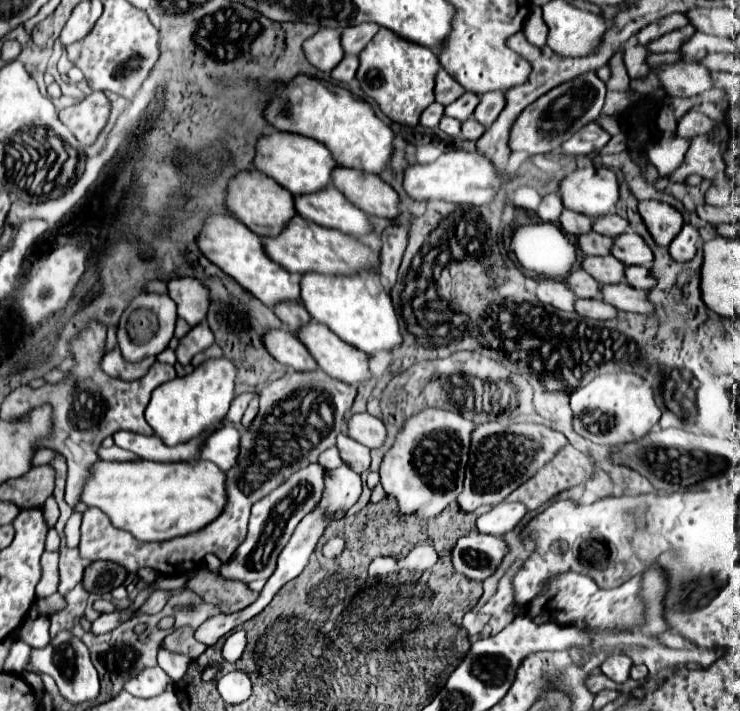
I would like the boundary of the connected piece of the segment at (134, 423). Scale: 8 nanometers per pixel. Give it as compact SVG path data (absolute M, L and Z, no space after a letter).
M89 320L87 328L81 330L69 342L69 352L75 358L75 366L69 370L67 378L63 378L57 384L45 384L37 390L29 386L19 386L5 398L1 406L1 420L23 420L31 408L51 404L53 408L51 436L47 436L47 440L39 440L39 444L35 444L35 450L49 448L65 456L69 464L65 500L69 506L75 506L79 502L81 488L89 476L89 466L97 462L97 448L103 438L113 436L119 430L133 430L137 434L153 434L153 428L145 422L145 416L143 416L145 406L149 404L151 392L157 386L175 378L173 366L159 364L159 362L155 362L143 378L133 380L133 382L107 376L101 370L101 360L105 356L105 338L107 338L107 326L97 320Z

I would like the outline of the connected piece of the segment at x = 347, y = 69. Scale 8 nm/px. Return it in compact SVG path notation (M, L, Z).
M345 56L345 58L335 66L335 70L331 72L331 76L333 76L337 82L351 82L351 80L355 78L357 66L359 66L357 56Z

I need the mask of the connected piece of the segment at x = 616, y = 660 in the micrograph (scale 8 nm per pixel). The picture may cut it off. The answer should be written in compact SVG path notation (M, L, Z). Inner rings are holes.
M615 654L615 656L609 656L603 664L601 664L601 670L607 678L611 678L613 682L627 682L629 680L629 668L633 666L631 658L627 656L621 656L621 654Z

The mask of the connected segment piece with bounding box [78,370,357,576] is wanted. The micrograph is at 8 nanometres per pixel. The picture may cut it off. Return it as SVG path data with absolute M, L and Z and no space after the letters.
M323 370L315 372L291 372L271 382L261 390L259 414L251 428L241 438L241 452L237 464L227 472L227 506L223 514L207 524L203 530L179 536L165 542L139 542L125 530L117 530L109 518L97 510L87 508L81 524L79 552L89 562L111 560L137 572L141 566L149 566L165 576L183 576L193 572L205 554L215 554L221 560L229 560L229 554L243 542L251 506L281 486L293 472L317 462L317 456L335 444L341 432L345 412L351 408L357 396L357 386L343 384Z

